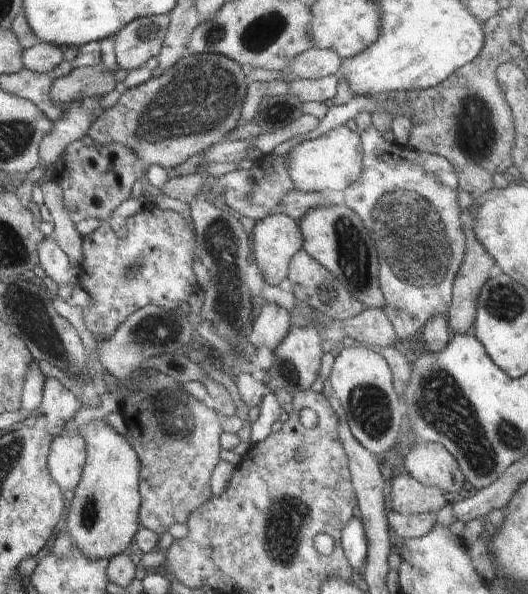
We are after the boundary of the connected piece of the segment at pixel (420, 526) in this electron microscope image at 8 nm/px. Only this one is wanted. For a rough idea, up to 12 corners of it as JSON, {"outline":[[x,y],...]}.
{"outline":[[391,509],[390,528],[404,539],[421,538],[437,522],[437,513],[404,515]]}

